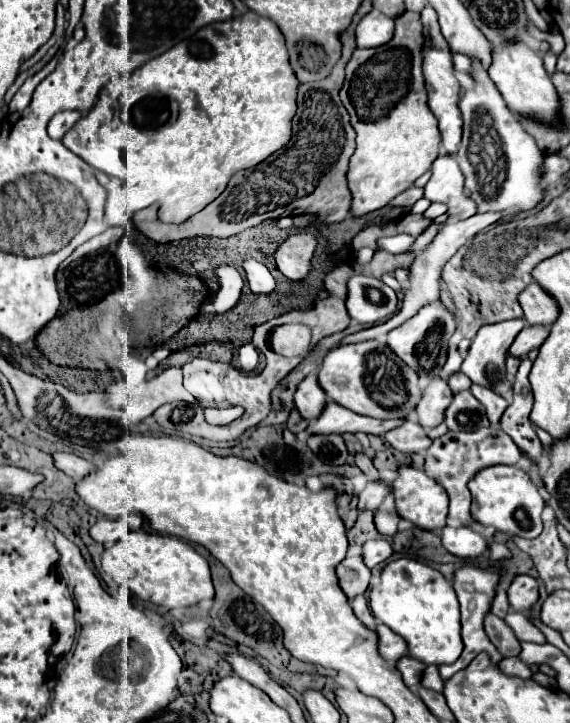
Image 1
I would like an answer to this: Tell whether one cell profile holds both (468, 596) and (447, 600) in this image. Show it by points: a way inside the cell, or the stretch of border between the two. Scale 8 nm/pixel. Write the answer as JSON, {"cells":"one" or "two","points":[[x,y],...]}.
{"cells":"two","points":[[438,666],[454,663],[459,659],[464,649],[461,635],[460,603],[456,591],[453,589],[452,582]]}

